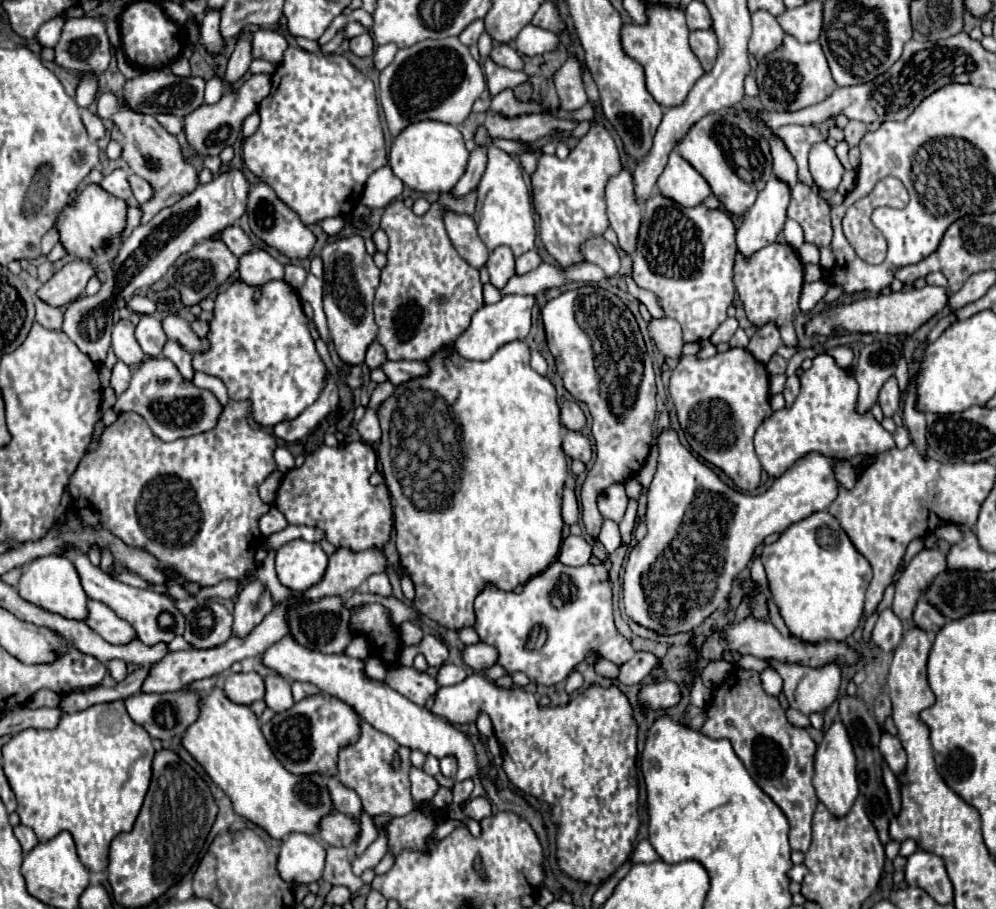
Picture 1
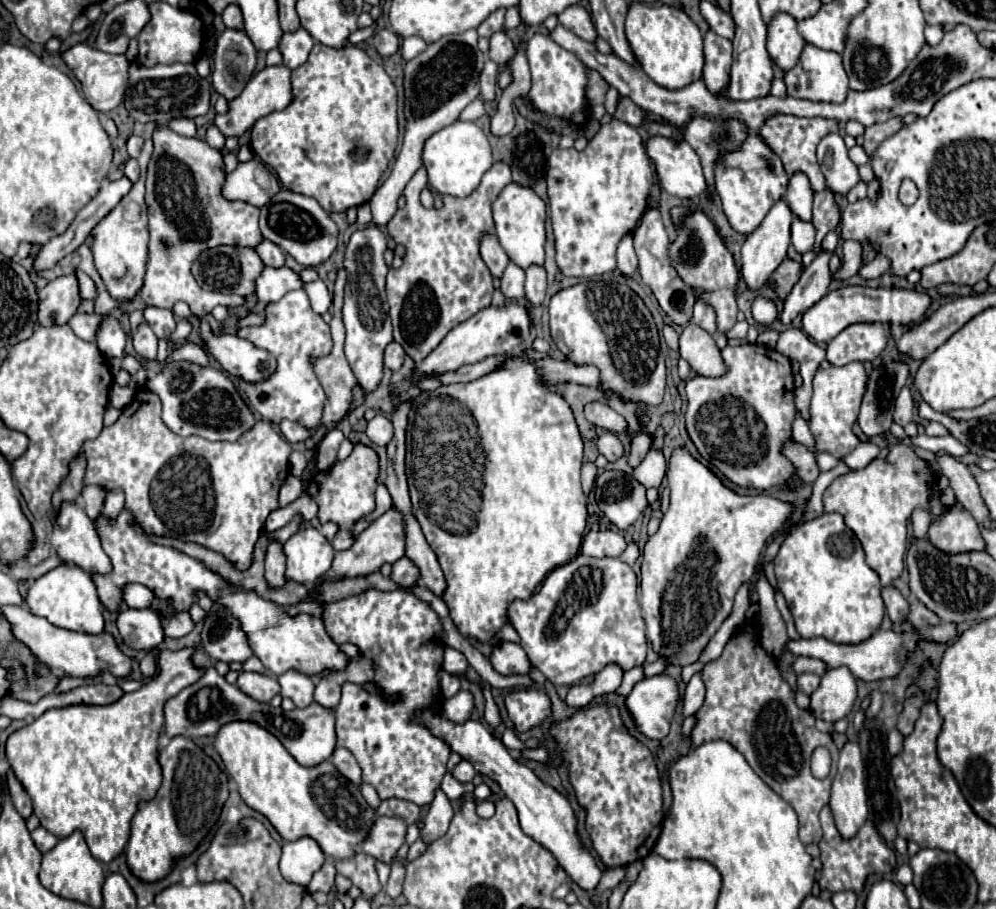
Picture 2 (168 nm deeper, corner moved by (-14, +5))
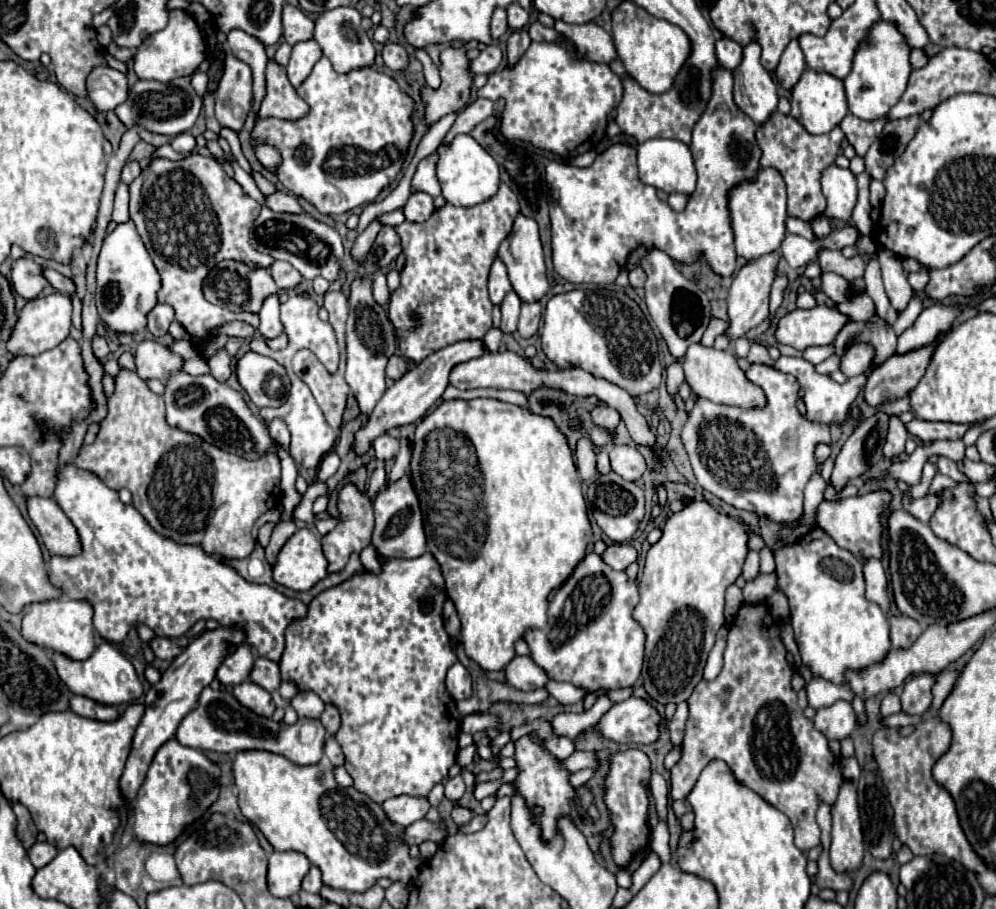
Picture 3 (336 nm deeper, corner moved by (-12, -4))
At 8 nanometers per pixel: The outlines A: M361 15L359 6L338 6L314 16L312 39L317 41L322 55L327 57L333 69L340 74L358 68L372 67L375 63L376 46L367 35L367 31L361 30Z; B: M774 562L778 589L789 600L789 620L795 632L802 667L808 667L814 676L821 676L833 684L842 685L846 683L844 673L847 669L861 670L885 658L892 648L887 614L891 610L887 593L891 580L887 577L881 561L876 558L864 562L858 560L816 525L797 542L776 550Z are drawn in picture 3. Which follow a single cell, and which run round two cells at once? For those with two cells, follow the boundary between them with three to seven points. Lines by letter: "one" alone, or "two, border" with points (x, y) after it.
A: one
B: two, border (863, 562), (861, 564), (865, 583), (863, 594), (869, 601), (877, 604), (886, 613)

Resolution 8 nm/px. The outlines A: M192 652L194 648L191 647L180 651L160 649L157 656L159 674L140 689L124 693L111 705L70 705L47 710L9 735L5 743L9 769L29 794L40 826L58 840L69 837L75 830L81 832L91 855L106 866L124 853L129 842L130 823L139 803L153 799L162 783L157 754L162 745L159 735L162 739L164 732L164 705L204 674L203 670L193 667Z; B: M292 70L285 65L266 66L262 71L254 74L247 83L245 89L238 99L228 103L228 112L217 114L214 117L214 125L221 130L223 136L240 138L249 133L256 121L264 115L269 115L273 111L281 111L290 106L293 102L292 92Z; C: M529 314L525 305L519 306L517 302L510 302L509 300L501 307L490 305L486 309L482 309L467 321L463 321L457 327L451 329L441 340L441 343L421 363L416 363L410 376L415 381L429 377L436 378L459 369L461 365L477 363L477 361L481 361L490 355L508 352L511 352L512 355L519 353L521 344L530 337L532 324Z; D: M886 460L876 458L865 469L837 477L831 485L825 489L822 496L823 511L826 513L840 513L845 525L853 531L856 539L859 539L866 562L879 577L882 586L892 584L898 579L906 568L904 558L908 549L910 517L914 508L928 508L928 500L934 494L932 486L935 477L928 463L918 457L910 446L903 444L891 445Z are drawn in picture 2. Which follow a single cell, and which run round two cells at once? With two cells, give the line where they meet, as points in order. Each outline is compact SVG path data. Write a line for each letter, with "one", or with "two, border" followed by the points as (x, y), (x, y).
A: one
B: one
C: one
D: one

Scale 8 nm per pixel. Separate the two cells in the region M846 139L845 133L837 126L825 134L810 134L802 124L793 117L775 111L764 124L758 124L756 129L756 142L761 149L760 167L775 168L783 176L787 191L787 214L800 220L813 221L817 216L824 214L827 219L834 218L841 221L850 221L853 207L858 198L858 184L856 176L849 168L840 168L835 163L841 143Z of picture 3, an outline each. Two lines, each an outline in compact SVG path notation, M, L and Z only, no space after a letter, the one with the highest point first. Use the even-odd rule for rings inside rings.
M775 111L764 124L757 125L756 142L762 153L760 167L775 168L783 176L788 196L788 216L813 221L823 214L827 201L820 184L821 174L825 167L835 163L844 139L845 133L839 126L825 134L810 134L791 113L786 115Z
M837 163L830 164L822 171L820 184L827 201L823 214L827 219L849 222L858 198L855 174L848 167L840 168Z

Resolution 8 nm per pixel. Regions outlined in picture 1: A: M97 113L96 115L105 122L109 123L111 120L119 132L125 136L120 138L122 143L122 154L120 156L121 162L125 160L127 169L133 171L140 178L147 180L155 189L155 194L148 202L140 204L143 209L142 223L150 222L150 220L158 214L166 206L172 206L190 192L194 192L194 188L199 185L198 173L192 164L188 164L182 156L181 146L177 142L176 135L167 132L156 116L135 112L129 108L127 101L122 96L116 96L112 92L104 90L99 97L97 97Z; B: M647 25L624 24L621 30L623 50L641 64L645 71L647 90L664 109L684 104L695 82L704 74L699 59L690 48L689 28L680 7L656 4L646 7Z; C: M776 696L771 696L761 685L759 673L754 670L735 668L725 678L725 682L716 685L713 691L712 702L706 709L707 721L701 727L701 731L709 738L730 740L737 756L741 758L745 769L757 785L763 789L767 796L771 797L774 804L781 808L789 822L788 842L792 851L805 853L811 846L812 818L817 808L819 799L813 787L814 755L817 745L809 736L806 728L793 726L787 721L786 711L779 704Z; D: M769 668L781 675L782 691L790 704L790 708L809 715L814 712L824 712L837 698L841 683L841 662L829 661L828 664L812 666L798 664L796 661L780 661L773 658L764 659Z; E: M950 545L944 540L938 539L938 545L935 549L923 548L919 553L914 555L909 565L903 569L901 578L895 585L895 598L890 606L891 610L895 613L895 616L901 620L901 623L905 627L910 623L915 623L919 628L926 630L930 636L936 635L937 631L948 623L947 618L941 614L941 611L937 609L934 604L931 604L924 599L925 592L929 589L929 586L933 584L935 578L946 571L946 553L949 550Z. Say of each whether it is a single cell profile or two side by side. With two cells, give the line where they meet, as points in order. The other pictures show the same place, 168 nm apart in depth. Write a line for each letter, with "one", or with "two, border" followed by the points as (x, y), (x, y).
A: one
B: one
C: one
D: one
E: two, border (923, 597), (915, 604), (912, 611), (912, 622)

